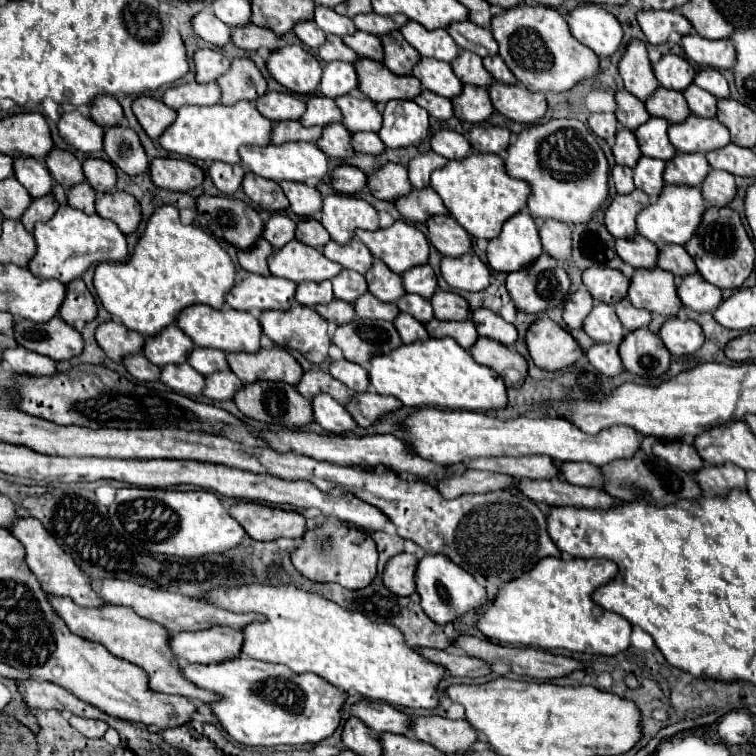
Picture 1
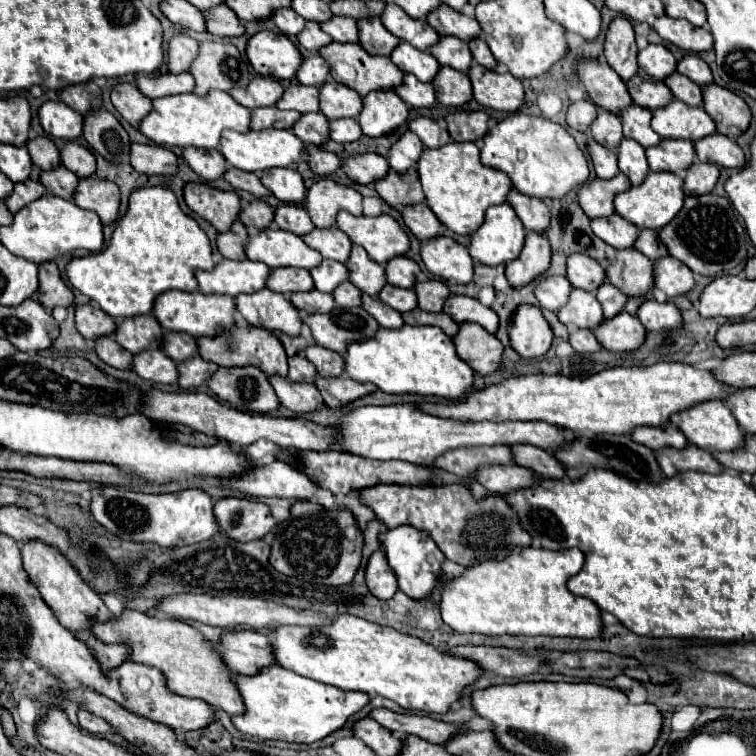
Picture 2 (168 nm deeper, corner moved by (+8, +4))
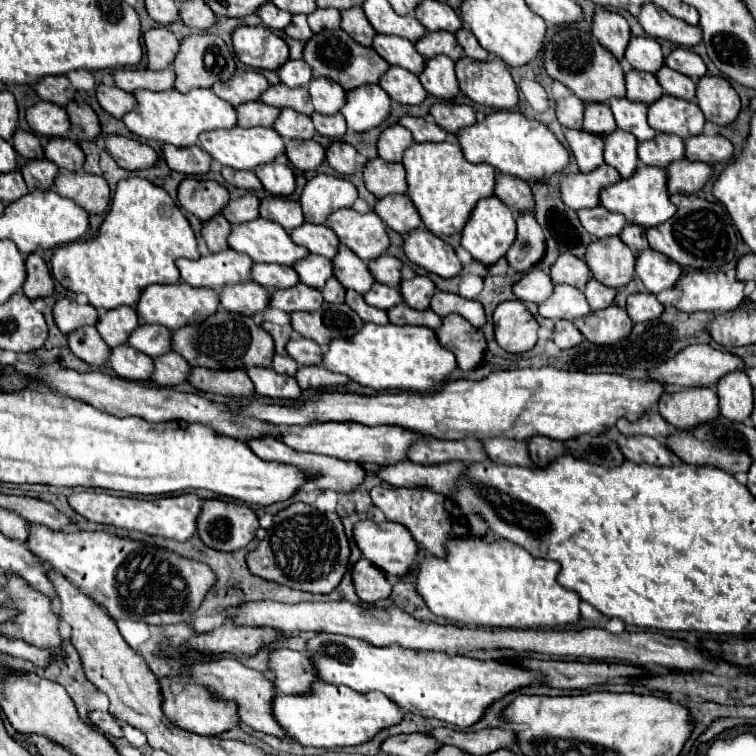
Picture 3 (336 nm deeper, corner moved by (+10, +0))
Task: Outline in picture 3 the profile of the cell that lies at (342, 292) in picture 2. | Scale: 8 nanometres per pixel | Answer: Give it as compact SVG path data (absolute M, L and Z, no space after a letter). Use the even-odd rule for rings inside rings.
M329 278L321 292L327 302L333 302L333 304L345 302L345 288L341 286L341 282L337 282L337 278Z

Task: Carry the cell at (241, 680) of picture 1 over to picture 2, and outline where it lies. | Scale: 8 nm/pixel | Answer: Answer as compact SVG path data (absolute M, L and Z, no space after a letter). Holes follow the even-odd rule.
M269 666L257 676L235 676L247 712L233 716L237 730L261 740L285 740L297 744L313 744L341 730L345 722L369 704L365 692L343 692L335 686L303 678L281 666Z

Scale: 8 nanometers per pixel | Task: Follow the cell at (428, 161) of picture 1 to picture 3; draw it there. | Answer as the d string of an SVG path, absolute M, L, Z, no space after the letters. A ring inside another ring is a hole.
M393 124L381 132L379 142L377 142L377 150L385 162L401 162L405 150L411 144L413 144L411 132L407 128L403 128L401 124Z

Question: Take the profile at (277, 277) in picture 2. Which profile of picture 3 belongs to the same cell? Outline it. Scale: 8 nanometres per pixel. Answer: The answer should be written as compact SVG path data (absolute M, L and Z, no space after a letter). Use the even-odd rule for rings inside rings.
M253 264L251 278L267 290L285 290L293 288L293 284L299 284L297 272L291 266L281 264Z

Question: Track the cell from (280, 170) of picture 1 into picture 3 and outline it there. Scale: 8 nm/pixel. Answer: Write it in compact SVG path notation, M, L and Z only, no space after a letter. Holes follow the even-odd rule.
M231 128L231 130L211 130L201 134L201 148L207 150L215 160L219 160L223 166L235 168L235 170L255 170L261 164L275 162L279 154L285 152L283 138L273 128Z

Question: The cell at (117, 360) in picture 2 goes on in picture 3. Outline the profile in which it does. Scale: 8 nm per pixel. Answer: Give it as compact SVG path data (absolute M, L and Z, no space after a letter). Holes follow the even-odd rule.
M93 326L79 328L69 334L69 348L75 356L85 360L93 366L105 366L111 354L111 348L103 342L103 338L97 334Z

